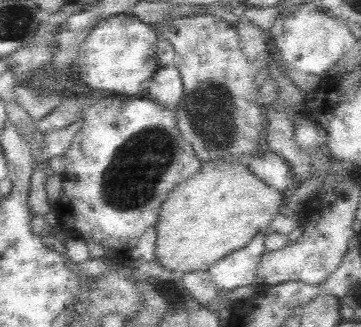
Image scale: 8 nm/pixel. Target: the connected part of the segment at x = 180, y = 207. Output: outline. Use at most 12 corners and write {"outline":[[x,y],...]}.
{"outline":[[239,160],[178,184],[155,224],[174,274],[266,232],[288,193]]}

